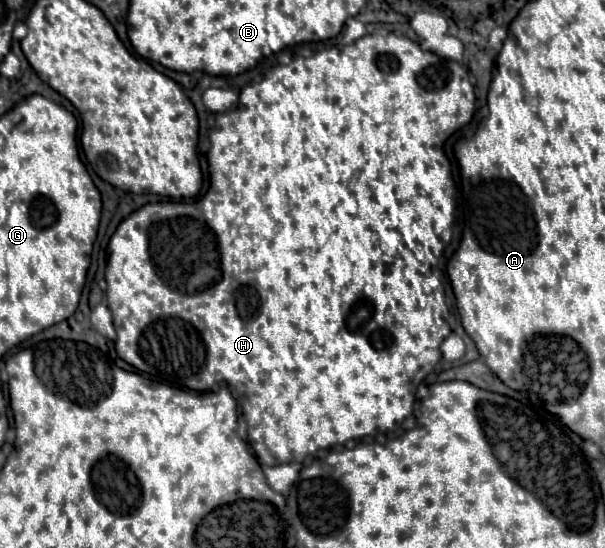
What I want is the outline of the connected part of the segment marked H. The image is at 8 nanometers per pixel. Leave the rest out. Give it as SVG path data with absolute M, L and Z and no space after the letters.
M394 33L388 35L366 35L358 39L354 45L344 45L344 47L328 47L315 52L312 57L298 57L290 65L276 65L272 67L260 83L248 85L238 99L238 107L226 113L216 115L216 123L210 131L210 151L208 151L208 167L210 167L210 183L212 189L200 199L192 203L180 203L180 201L164 201L164 203L148 203L134 211L128 219L124 219L107 248L107 266L105 280L107 283L106 300L110 305L114 325L116 325L116 353L120 359L136 367L138 371L146 373L150 379L156 379L156 383L164 383L170 387L184 387L192 391L208 391L214 383L228 383L238 395L242 397L242 409L244 409L244 419L248 423L248 441L252 443L256 457L262 465L282 465L282 463L292 463L298 461L302 463L306 457L316 455L320 449L328 449L332 445L344 445L350 439L362 439L368 435L376 433L390 433L396 431L406 417L410 417L412 407L414 407L414 395L418 385L424 381L424 377L438 365L442 359L440 345L442 341L450 335L450 325L446 321L448 309L444 303L444 285L440 279L438 271L438 257L442 255L444 247L452 239L452 223L454 223L454 193L456 185L452 179L452 165L450 159L444 153L444 143L450 135L454 135L458 129L468 125L472 121L472 115L476 111L476 95L474 95L474 85L470 83L470 73L464 69L460 63L442 59L436 53L422 51L420 45L408 37L396 37Z

